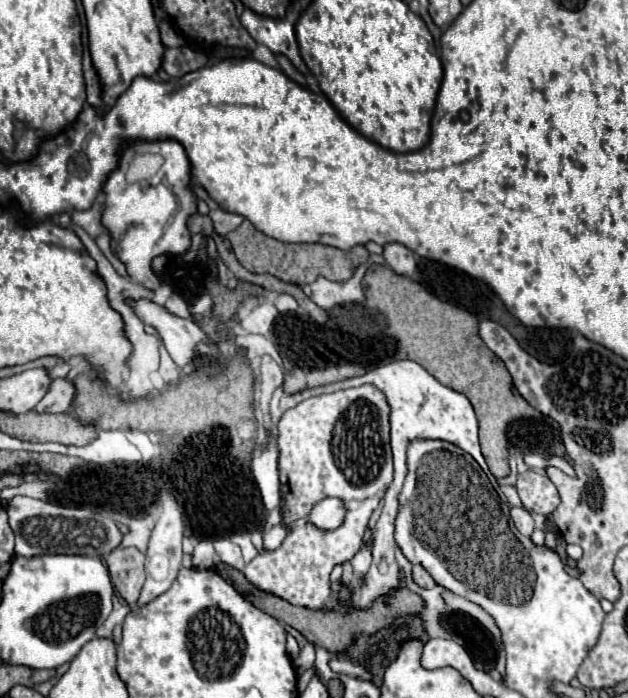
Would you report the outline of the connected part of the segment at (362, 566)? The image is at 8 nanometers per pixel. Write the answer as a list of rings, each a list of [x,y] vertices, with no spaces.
[[[368,540],[368,542],[362,546],[362,550],[352,558],[352,566],[354,566],[354,572],[356,572],[358,578],[366,574],[370,562],[372,562],[372,540]]]

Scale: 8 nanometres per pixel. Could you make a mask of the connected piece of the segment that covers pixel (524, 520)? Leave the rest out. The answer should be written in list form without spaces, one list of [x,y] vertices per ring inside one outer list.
[[[512,508],[512,510],[510,510],[510,516],[512,516],[512,520],[514,520],[514,526],[516,526],[524,536],[530,536],[530,534],[532,534],[532,530],[534,530],[534,520],[532,520],[532,516],[530,516],[528,510],[524,510],[524,508]]]

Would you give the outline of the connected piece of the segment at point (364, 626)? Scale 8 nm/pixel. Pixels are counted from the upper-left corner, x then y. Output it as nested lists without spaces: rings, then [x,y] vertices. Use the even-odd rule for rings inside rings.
[[[226,566],[226,580],[230,580],[238,588],[238,592],[242,592],[242,596],[246,596],[246,600],[250,600],[256,608],[260,608],[262,612],[274,616],[276,620],[280,620],[280,622],[296,628],[298,632],[302,632],[302,636],[308,642],[318,644],[322,648],[328,648],[332,652],[346,650],[356,636],[362,636],[362,634],[370,636],[370,634],[374,634],[374,632],[390,626],[394,618],[406,616],[406,614],[412,614],[412,612],[420,612],[420,608],[422,608],[422,598],[418,594],[410,592],[408,588],[396,588],[396,592],[392,592],[390,596],[380,596],[378,600],[374,600],[374,604],[370,608],[360,610],[350,600],[352,598],[350,586],[342,584],[344,590],[348,592],[348,598],[346,600],[338,600],[338,606],[334,610],[326,610],[326,608],[310,610],[310,608],[304,608],[304,606],[292,606],[290,602],[286,602],[286,600],[282,600],[282,598],[278,598],[278,596],[274,596],[270,592],[264,592],[260,588],[254,588],[254,584],[250,584],[246,580],[246,576],[240,570],[232,568],[232,566]]]

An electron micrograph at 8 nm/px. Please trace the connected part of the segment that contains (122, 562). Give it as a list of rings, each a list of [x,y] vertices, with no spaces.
[[[116,548],[106,558],[114,588],[130,606],[136,606],[144,586],[144,562],[146,556],[138,548]]]

